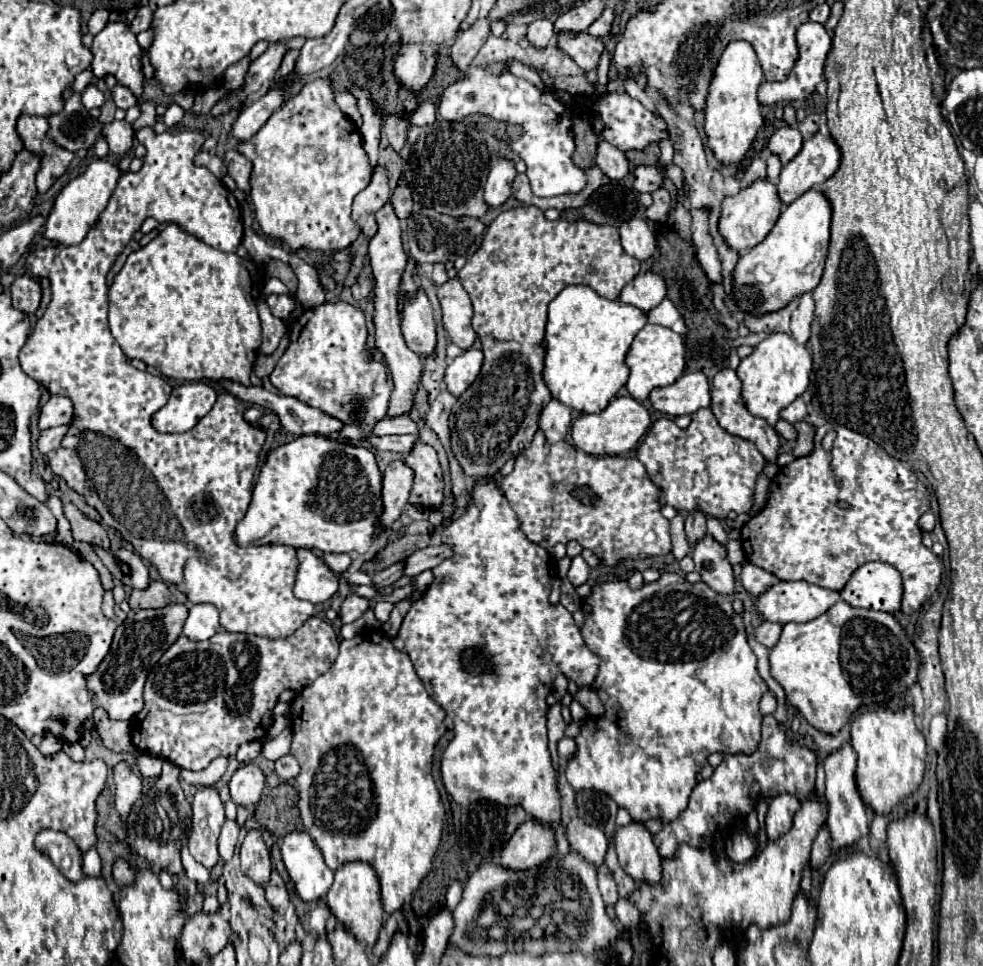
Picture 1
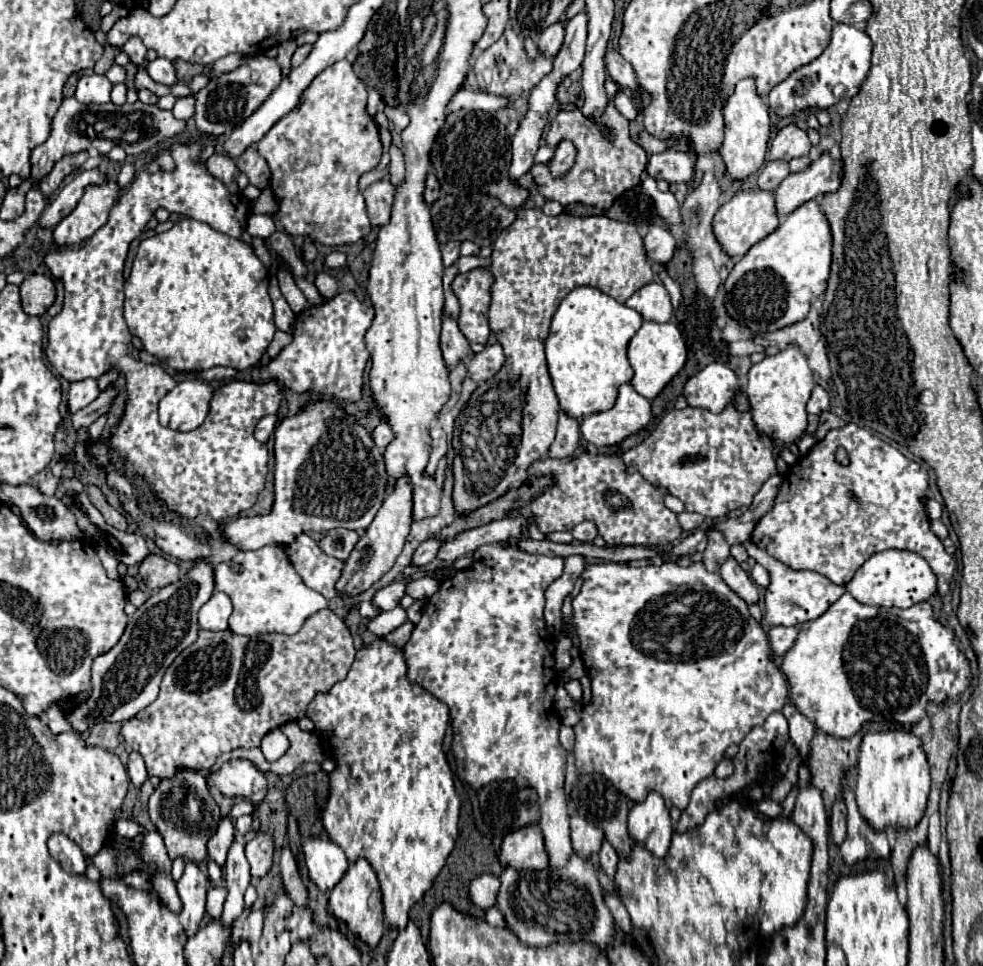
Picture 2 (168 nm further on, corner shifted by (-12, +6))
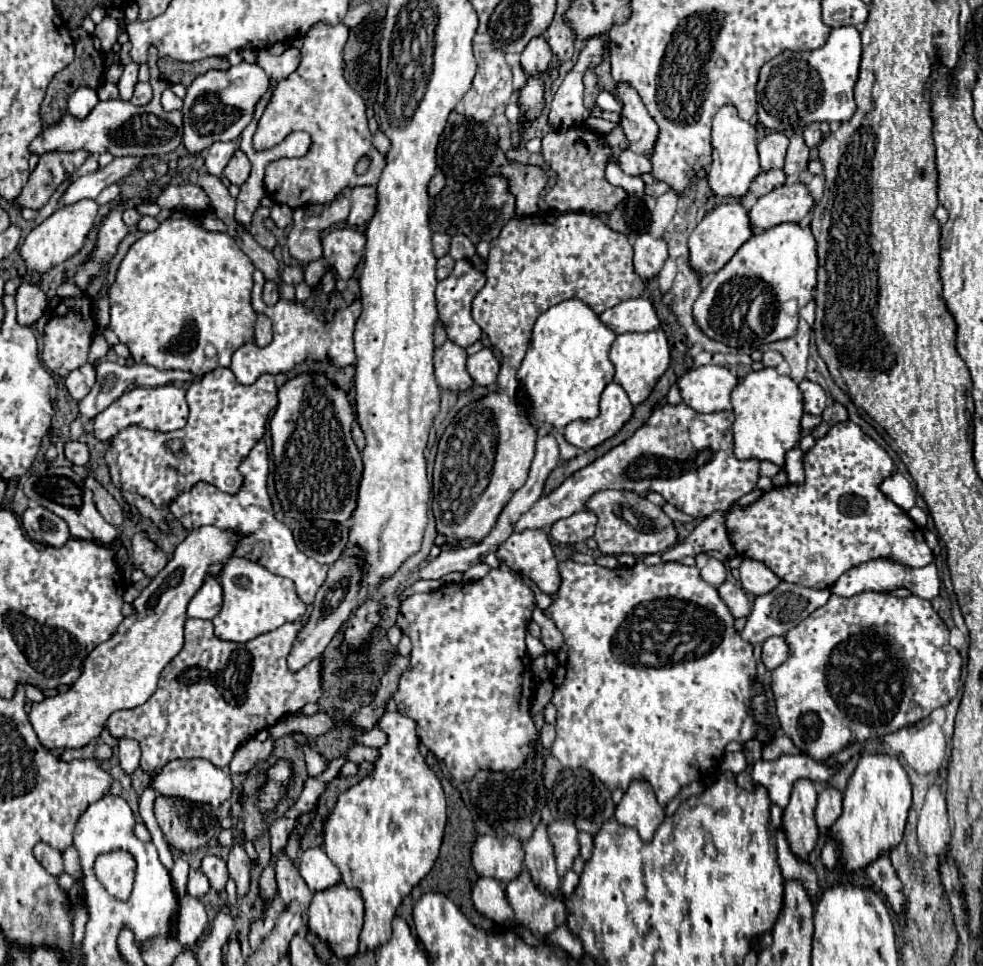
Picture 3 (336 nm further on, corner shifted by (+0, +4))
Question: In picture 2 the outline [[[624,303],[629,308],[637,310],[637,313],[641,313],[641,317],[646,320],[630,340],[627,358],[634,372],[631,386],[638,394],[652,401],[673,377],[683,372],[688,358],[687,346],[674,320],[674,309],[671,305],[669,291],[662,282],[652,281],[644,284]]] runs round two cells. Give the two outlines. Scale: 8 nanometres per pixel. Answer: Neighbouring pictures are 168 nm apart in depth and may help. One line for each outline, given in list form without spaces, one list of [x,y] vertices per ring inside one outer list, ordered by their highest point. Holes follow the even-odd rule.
[[[662,282],[644,284],[624,303],[641,313],[646,321],[662,323],[674,320],[669,291]]]
[[[675,320],[670,322],[643,322],[641,328],[629,342],[627,358],[633,368],[634,376],[631,386],[634,390],[652,401],[669,384],[670,380],[681,374],[688,358],[685,339]]]

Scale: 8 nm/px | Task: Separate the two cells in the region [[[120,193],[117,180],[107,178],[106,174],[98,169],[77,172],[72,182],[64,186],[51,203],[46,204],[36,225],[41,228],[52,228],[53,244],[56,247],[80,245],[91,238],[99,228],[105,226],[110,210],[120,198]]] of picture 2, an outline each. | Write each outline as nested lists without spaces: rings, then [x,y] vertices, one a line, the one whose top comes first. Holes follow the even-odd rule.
[[[98,169],[77,172],[72,182],[64,186],[51,203],[46,204],[36,225],[47,229],[56,228],[57,224],[69,216],[75,206],[77,206],[87,186],[103,184],[103,182],[106,182],[106,179],[106,174]]]
[[[107,178],[103,184],[87,186],[71,214],[52,229],[53,244],[56,247],[80,245],[91,238],[99,228],[105,226],[120,193],[117,180],[113,178]]]

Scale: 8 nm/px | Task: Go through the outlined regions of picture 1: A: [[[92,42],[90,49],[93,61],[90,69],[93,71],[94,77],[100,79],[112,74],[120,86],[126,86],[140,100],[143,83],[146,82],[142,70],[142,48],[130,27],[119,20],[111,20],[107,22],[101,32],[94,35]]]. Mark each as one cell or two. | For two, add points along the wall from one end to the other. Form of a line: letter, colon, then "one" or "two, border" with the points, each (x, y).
A: one

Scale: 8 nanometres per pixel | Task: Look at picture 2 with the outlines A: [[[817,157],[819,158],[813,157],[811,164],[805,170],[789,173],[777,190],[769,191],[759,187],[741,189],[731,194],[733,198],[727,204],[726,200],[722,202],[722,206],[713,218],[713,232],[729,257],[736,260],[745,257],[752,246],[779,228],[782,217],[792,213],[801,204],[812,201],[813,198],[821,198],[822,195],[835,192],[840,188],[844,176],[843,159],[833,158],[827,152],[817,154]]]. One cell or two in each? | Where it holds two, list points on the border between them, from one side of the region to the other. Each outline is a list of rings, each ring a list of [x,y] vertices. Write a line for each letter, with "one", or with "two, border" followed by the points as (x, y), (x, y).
A: two, border (774, 191), (776, 213), (781, 217)

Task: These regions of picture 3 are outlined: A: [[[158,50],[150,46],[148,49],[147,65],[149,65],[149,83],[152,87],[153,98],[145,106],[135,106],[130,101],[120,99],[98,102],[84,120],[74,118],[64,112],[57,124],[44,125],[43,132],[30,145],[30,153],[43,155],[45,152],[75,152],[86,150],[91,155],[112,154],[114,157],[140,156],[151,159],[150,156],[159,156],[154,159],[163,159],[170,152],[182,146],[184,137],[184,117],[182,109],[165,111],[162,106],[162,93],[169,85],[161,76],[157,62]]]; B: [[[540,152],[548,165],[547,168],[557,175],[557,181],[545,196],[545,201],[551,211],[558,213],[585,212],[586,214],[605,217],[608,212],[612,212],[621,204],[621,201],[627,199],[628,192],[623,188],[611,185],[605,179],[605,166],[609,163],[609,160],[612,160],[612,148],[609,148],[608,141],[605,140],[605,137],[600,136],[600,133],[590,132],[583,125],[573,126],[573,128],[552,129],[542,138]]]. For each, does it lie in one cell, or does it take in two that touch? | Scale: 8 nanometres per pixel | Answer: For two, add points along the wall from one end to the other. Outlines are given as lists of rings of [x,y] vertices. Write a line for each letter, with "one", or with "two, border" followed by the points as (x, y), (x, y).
A: one
B: one

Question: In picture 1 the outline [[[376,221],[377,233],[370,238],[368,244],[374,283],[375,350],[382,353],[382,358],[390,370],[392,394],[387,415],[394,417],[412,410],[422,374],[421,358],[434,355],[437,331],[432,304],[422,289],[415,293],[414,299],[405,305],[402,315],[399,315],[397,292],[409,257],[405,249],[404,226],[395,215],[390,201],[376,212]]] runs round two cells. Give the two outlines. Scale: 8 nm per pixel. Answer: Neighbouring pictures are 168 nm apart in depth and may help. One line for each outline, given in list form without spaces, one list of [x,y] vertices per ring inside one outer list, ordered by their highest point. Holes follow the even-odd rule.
[[[390,201],[376,212],[378,225],[377,233],[370,238],[368,255],[372,267],[374,283],[374,328],[375,350],[382,353],[382,358],[390,370],[392,394],[389,399],[388,416],[400,416],[409,413],[413,408],[414,398],[420,385],[422,361],[418,354],[407,346],[401,331],[401,315],[398,312],[397,292],[401,283],[401,276],[408,262],[408,253],[405,249],[404,226],[395,215]]]
[[[419,289],[414,299],[405,305],[401,331],[407,346],[420,358],[434,355],[437,347],[436,323],[432,304],[424,290]]]

